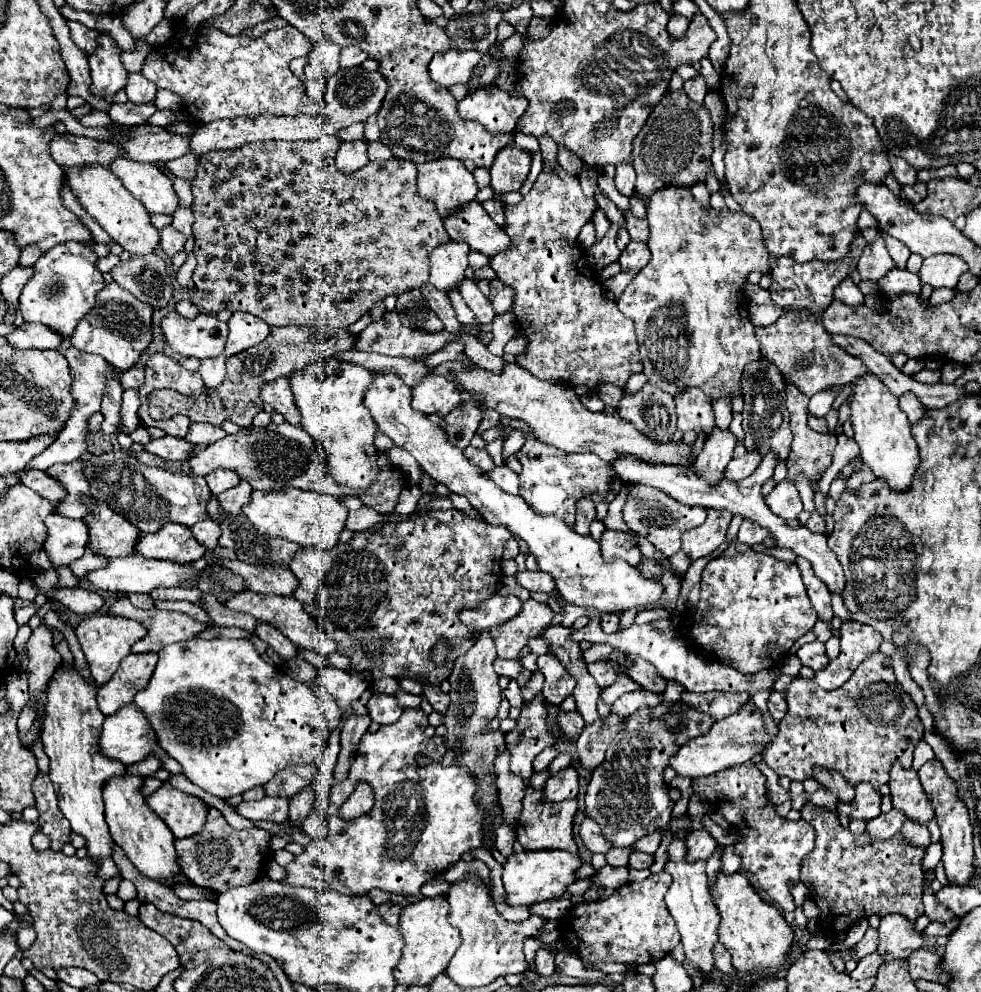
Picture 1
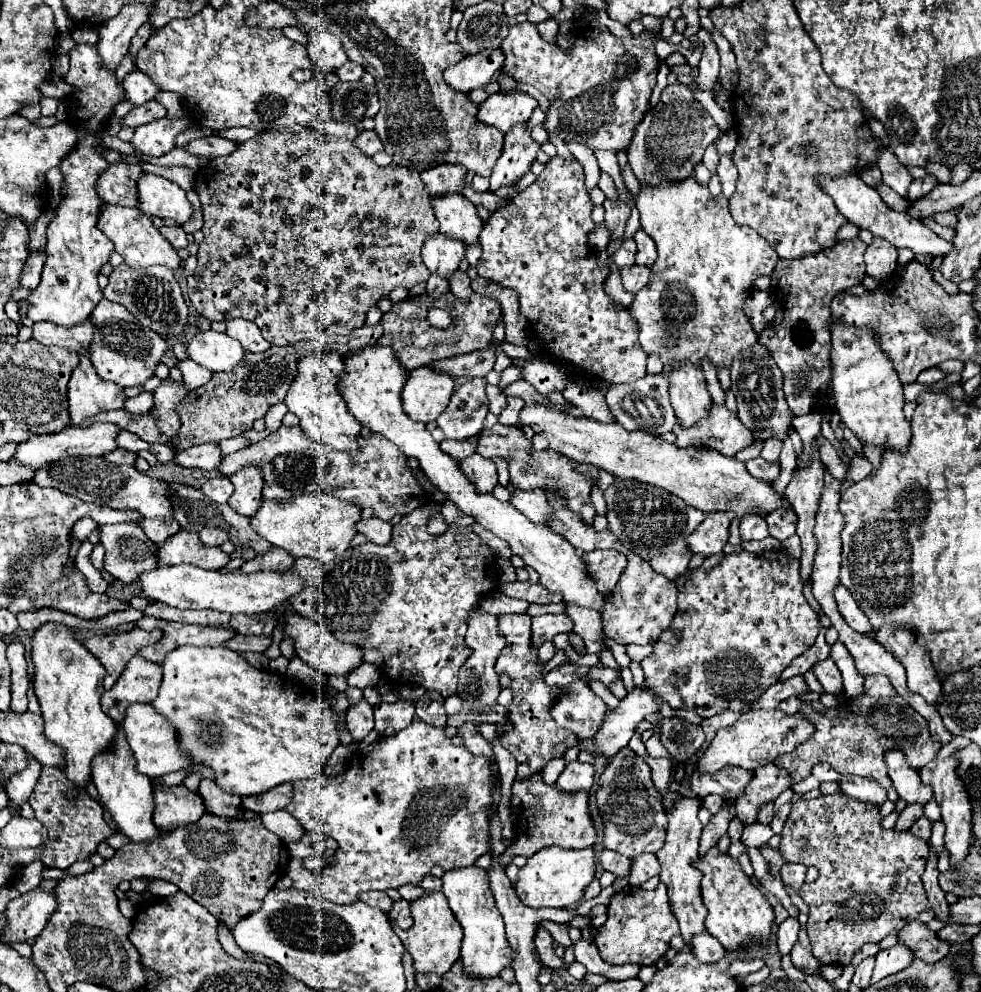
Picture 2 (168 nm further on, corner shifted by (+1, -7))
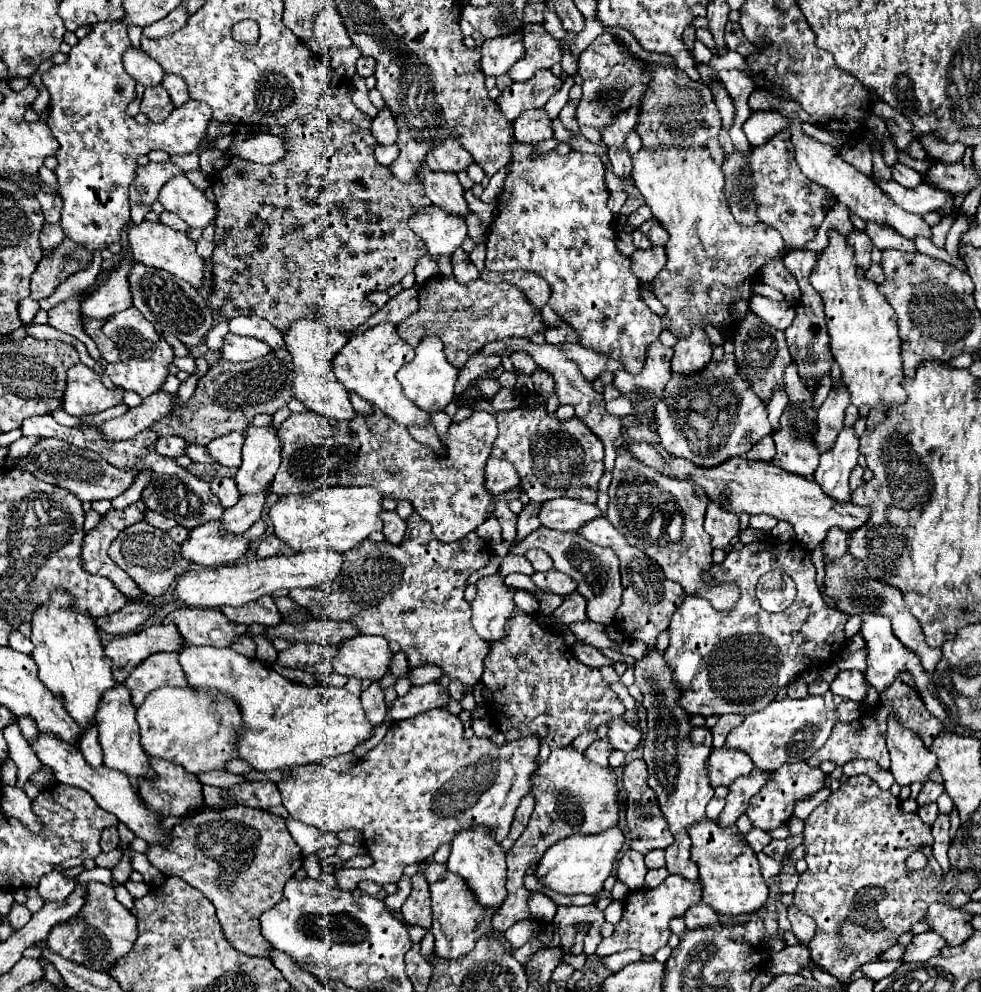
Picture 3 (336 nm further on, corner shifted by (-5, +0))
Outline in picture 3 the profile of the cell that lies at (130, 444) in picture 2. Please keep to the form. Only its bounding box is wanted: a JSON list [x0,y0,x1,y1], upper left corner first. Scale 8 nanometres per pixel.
[157,436,187,458]

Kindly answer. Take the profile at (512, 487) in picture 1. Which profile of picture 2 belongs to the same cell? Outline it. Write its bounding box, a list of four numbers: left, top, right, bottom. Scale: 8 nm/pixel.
[511,489,551,523]

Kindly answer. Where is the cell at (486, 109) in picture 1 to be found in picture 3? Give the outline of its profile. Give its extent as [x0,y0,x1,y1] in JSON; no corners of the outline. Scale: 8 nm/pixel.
[497,70,563,122]

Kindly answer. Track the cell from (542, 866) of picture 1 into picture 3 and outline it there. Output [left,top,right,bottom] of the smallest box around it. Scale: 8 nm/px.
[535,826,625,894]

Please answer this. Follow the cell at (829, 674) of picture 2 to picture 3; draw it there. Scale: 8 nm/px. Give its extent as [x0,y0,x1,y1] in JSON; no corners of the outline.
[831,670,867,702]

